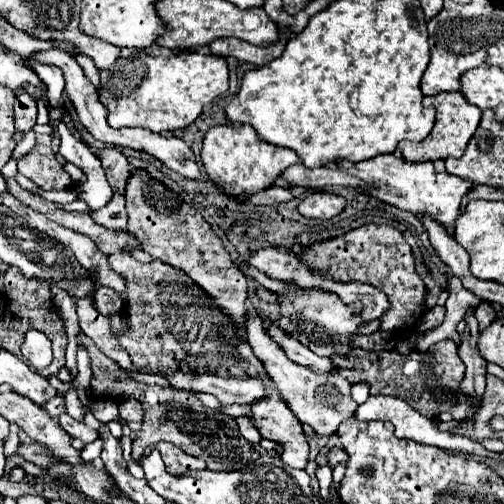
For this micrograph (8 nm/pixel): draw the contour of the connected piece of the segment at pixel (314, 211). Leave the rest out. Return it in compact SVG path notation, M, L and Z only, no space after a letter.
M312 192L306 196L300 206L296 208L302 216L306 218L316 218L316 220L330 220L338 216L346 206L346 200L336 194L326 194L326 192Z

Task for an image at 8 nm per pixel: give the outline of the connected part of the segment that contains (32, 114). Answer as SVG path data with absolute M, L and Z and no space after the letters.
M18 94L14 102L14 122L18 132L28 132L36 124L36 104L28 94Z

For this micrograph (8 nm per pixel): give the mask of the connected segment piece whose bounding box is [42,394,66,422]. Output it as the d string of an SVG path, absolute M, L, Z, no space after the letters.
M56 394L54 398L50 398L42 408L50 414L50 418L52 418L54 422L58 422L58 416L60 416L62 412L66 412L66 410L64 410L64 398L62 398L60 394Z

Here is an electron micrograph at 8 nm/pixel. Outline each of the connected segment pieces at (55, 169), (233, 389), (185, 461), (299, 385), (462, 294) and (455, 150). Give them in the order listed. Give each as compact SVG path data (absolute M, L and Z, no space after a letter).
M40 146L18 160L18 172L30 178L42 190L68 190L74 186L72 178L66 174L56 156L52 152L44 154Z
M178 374L162 376L170 382L174 390L188 390L188 392L204 392L216 396L224 406L226 404L250 404L256 400L266 398L264 382L260 378L222 378L214 374Z
M158 442L156 446L152 446L152 450L160 450L160 456L166 462L166 468L172 474L184 474L186 470L202 470L202 468L206 468L206 464L200 458L188 456L180 448L176 448L172 444L166 444L166 442Z
M248 308L248 320L246 320L246 334L248 344L252 346L258 360L264 364L268 378L276 384L278 392L286 398L290 410L298 416L302 424L310 424L318 436L330 436L338 430L340 422L354 416L358 404L350 398L350 384L340 374L316 374L310 368L304 368L296 362L292 362L282 348L270 340L266 330L262 328L262 320L256 316L254 308Z
M456 276L448 278L448 292L450 292L450 296L445 303L446 314L443 323L436 329L418 334L415 349L419 353L426 352L432 344L444 339L451 339L459 346L461 336L456 330L458 323L470 308L476 308L484 302L474 292L466 290Z
M460 92L436 94L436 96L424 98L424 100L428 100L436 108L436 124L434 124L432 132L422 142L418 142L418 144L400 142L398 144L398 150L400 150L402 158L408 160L408 162L426 162L426 160L432 160L434 162L434 160L446 160L448 156L460 158L464 154L466 144L472 138L478 122L480 122L482 110L478 110L476 106L470 106L466 102L466 98L462 98Z

